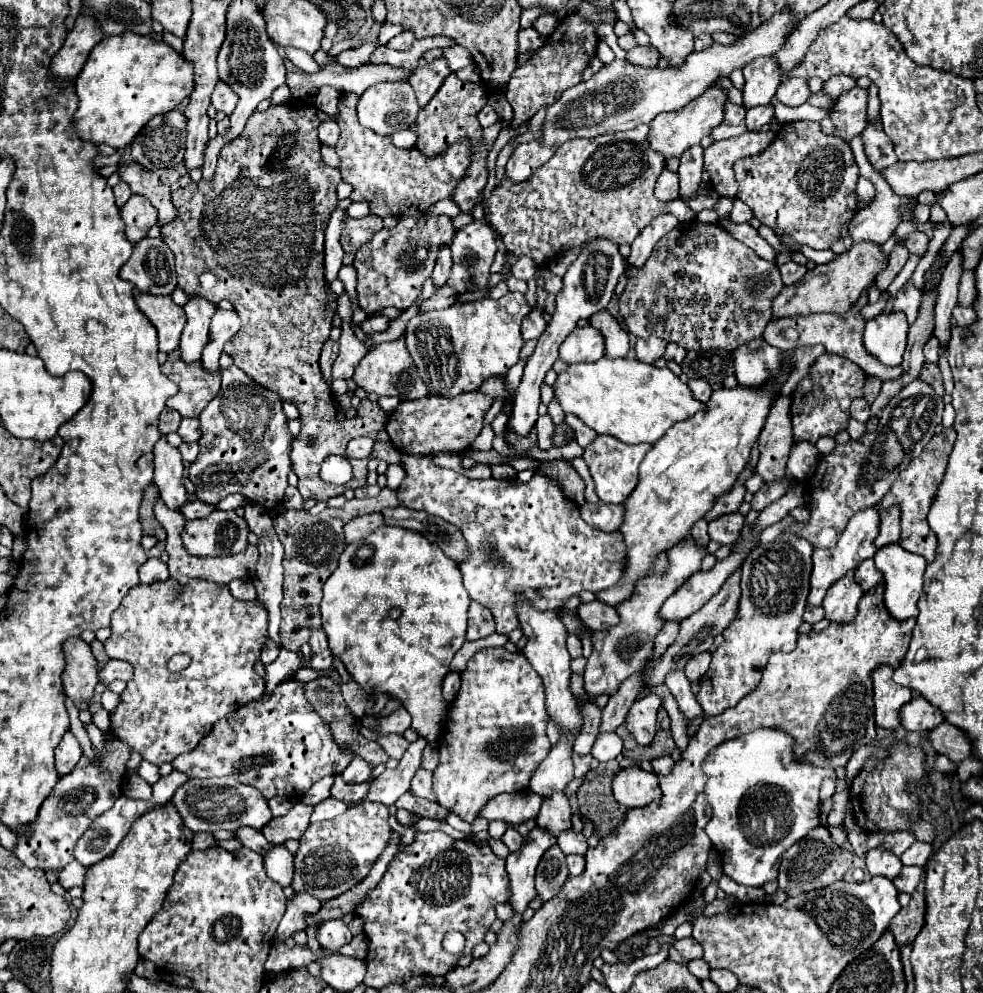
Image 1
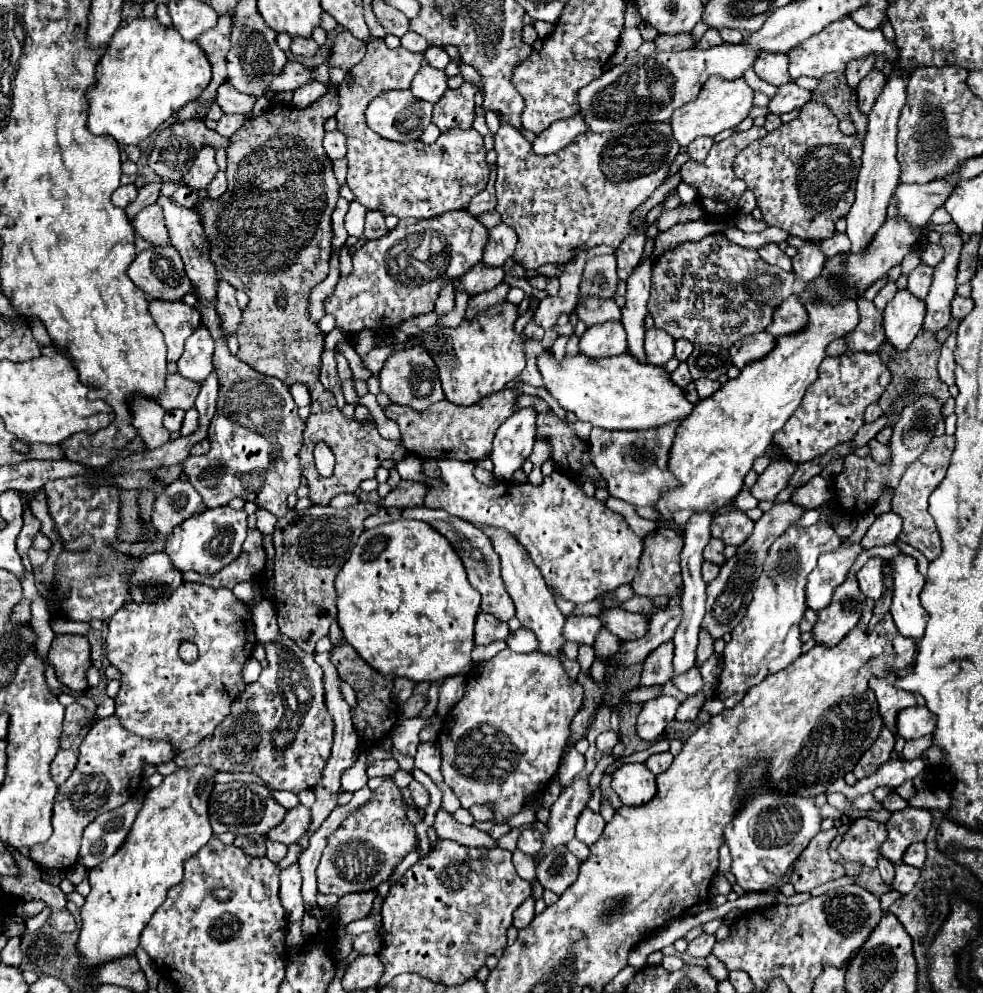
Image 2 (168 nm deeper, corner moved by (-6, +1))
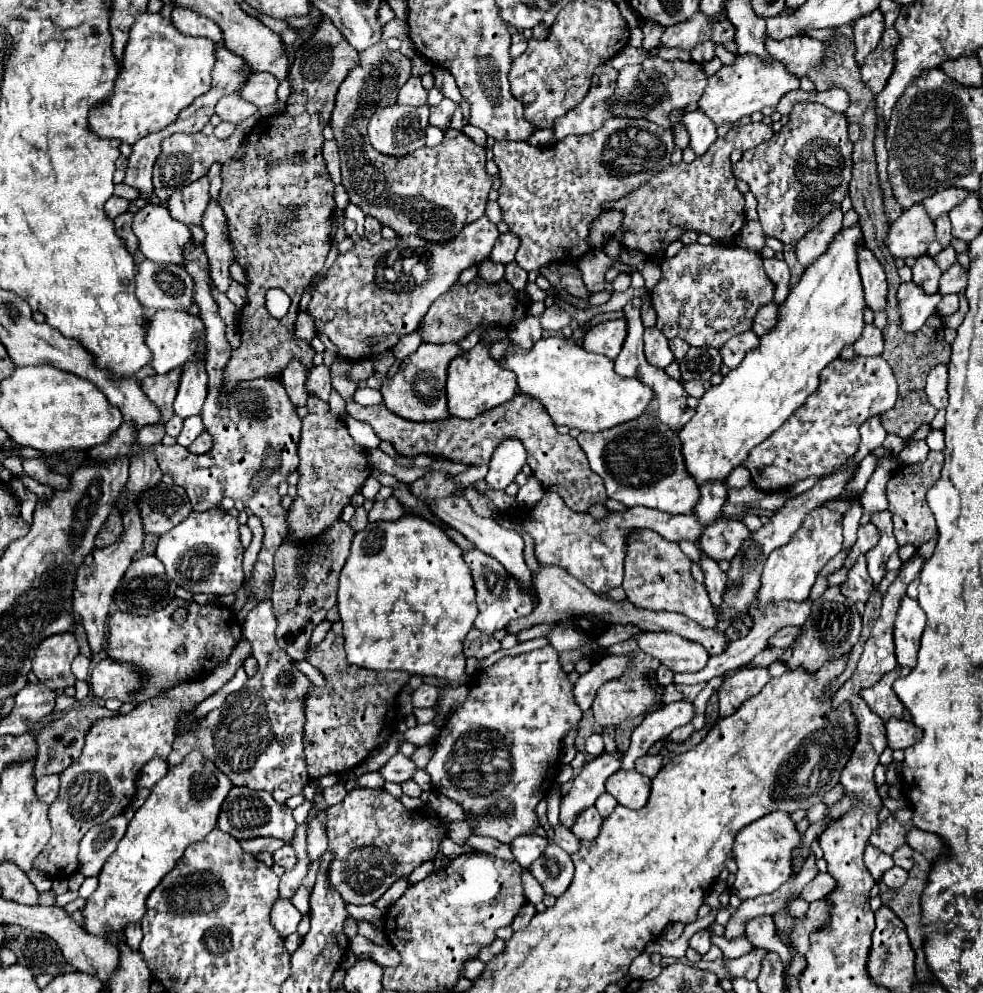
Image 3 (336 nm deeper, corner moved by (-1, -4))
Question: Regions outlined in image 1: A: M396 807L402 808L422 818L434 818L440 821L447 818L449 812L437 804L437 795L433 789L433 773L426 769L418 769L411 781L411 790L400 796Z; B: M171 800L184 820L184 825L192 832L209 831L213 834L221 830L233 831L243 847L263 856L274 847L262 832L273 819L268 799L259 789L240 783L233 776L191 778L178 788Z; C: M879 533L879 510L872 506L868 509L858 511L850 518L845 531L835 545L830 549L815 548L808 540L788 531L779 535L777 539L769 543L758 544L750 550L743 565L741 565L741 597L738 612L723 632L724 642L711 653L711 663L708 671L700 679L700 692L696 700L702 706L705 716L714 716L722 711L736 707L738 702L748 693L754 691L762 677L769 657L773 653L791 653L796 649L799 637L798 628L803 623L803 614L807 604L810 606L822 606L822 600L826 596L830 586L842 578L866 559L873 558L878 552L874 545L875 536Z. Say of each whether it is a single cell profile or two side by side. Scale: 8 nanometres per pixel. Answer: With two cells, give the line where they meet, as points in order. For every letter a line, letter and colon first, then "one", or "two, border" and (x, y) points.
A: two, border (411, 789), (418, 796), (436, 802)
B: two, border (261, 831), (249, 826), (243, 826), (235, 832)
C: two, border (815, 548), (811, 555), (812, 568), (808, 580), (807, 603)

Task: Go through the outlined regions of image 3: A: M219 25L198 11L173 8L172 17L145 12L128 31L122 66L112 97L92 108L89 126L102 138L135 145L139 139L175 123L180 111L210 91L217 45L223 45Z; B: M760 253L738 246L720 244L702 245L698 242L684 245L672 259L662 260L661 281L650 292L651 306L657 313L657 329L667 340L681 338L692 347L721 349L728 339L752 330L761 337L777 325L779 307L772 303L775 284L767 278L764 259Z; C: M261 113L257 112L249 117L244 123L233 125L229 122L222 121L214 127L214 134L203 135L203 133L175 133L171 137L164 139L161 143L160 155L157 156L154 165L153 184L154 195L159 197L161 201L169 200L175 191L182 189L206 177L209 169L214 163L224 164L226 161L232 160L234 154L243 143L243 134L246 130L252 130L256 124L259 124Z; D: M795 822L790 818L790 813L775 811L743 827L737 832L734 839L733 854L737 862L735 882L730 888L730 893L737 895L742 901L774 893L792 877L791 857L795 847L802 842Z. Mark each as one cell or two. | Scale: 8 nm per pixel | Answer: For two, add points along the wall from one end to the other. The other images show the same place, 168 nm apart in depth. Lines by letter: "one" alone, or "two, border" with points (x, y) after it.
A: two, border (170, 17), (173, 24), (180, 31), (192, 36), (206, 36), (216, 45)
B: two, border (771, 302), (761, 306), (756, 311), (750, 324), (751, 329)
C: two, border (236, 125), (233, 133), (226, 138), (219, 138), (213, 134)
D: one

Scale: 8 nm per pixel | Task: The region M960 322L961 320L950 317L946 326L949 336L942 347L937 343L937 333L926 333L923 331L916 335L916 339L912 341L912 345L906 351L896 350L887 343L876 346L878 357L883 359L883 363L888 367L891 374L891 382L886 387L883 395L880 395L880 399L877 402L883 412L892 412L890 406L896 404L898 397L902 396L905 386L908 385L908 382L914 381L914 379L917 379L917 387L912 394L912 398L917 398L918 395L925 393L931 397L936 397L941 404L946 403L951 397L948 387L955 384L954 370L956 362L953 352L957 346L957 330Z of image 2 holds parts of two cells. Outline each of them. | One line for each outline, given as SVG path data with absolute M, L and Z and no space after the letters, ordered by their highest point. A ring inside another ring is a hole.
M950 317L946 326L949 331L949 336L946 342L941 347L941 354L937 363L937 374L940 375L941 381L947 386L955 384L954 370L956 362L953 352L957 346L957 330L961 320Z
M920 331L906 351L899 351L890 346L890 344L882 343L882 345L876 346L876 352L878 357L883 359L883 363L888 367L891 374L891 382L877 402L883 412L892 412L890 406L896 404L898 397L902 396L905 386L908 385L908 382L914 381L914 379L917 379L917 387L912 394L912 398L917 398L918 395L925 393L931 397L936 397L937 401L944 404L951 397L949 386L945 385L941 381L940 375L937 374L937 363L941 354L941 346L937 343L937 333Z

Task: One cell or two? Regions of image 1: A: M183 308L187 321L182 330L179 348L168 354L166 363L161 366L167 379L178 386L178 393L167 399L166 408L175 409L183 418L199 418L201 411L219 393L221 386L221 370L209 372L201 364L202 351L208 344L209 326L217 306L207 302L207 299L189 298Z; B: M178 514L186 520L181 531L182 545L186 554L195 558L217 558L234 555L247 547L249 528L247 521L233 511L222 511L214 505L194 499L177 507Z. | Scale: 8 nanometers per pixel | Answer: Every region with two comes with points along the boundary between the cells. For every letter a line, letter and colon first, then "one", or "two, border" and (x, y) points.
A: two, border (179, 348), (178, 353), (185, 363), (191, 364), (198, 360), (200, 361)
B: two, border (216, 508), (205, 516), (186, 520)

